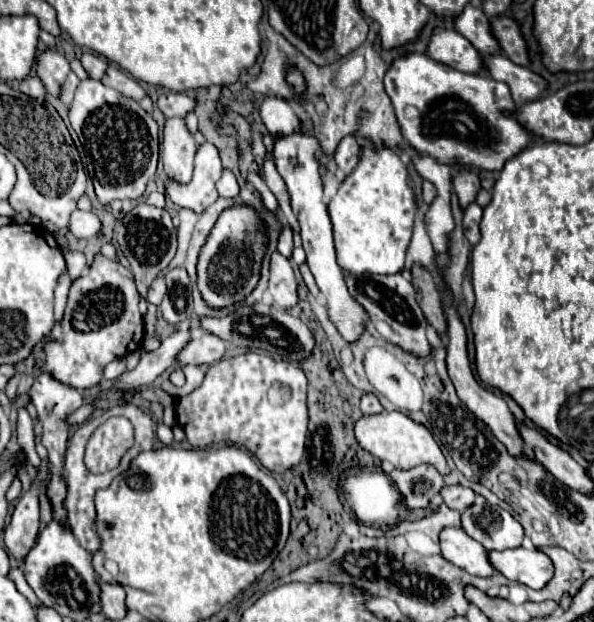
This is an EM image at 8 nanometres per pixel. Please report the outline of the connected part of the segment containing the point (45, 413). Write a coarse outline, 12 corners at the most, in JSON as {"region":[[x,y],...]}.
{"region":[[39,374],[29,390],[43,424],[53,520],[69,528],[65,416],[83,402],[81,394]]}

